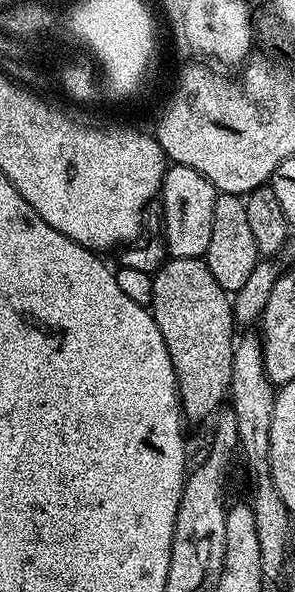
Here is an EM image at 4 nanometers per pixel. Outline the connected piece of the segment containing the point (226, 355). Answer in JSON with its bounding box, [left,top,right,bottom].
[152,257,234,423]

